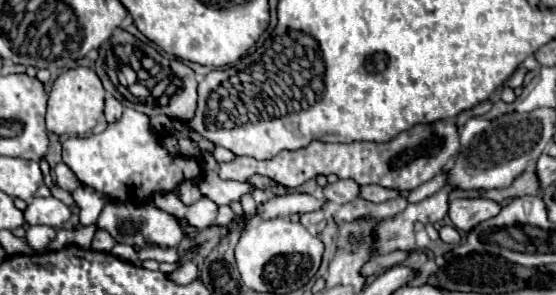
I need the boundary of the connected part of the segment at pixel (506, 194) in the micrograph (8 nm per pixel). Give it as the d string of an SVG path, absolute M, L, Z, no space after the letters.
M534 169L524 171L524 175L518 175L514 179L514 183L506 189L496 189L496 191L480 191L480 195L484 195L486 199L492 199L496 203L514 199L514 197L524 197L524 195L536 195L540 191L540 183L538 177L534 173Z

